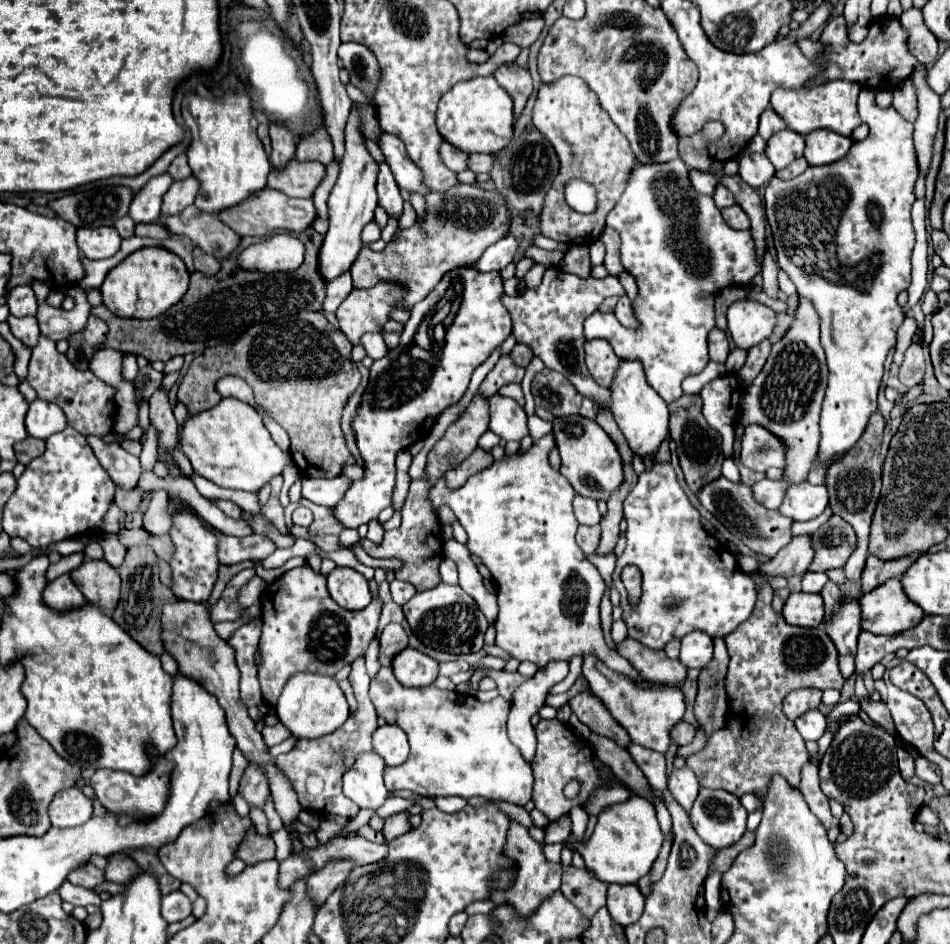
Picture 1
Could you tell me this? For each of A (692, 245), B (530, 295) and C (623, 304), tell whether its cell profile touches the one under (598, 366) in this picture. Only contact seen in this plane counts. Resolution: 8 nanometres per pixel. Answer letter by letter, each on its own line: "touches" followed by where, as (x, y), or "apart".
A: touches (609, 344)
B: touches (588, 370)
C: apart

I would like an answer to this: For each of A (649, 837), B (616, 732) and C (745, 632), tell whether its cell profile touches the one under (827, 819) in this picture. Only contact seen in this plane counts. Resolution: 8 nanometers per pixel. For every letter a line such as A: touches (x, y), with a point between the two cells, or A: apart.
A: apart
B: apart
C: touches (800, 773)

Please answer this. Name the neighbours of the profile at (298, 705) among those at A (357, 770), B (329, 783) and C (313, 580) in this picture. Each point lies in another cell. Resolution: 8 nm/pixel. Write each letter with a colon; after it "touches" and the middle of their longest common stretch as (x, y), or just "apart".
A: apart
B: touches (327, 733)
C: touches (298, 672)

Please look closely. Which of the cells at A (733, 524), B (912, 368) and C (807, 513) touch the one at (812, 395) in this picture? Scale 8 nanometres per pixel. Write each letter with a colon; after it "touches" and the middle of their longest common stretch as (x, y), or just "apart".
A: touches (760, 502)
B: apart
C: touches (787, 489)

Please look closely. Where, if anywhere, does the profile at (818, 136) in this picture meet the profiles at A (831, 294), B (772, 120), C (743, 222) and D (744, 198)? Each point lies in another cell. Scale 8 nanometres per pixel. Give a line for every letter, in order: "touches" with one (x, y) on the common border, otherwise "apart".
A: touches (834, 160)
B: apart
C: apart
D: apart

